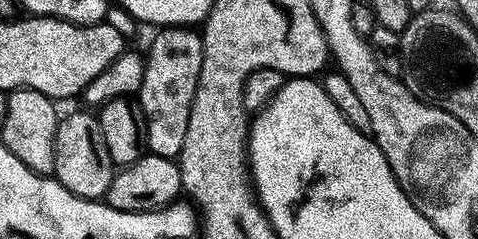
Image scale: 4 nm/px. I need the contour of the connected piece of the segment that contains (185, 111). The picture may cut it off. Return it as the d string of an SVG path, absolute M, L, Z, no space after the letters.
M168 27L160 30L151 43L151 52L146 52L147 68L137 101L147 119L147 150L157 157L178 160L185 149L185 137L189 133L189 117L193 117L193 101L197 97L197 85L201 85L201 65L205 65L203 36L190 27Z

